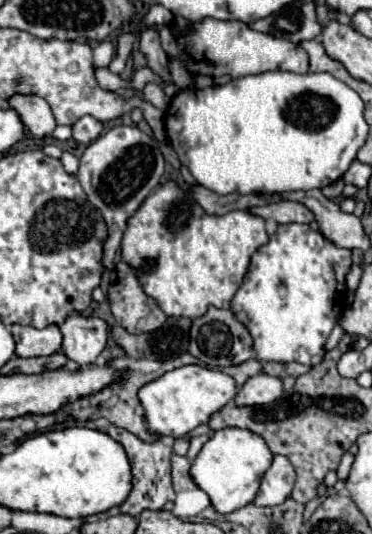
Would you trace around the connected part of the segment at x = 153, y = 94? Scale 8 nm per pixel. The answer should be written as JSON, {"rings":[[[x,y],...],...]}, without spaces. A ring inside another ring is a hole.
{"rings":[[[147,83],[143,89],[143,97],[145,97],[145,101],[149,101],[151,105],[155,105],[157,109],[163,109],[163,111],[169,105],[169,97],[163,93],[161,85],[157,85],[157,83]]]}

